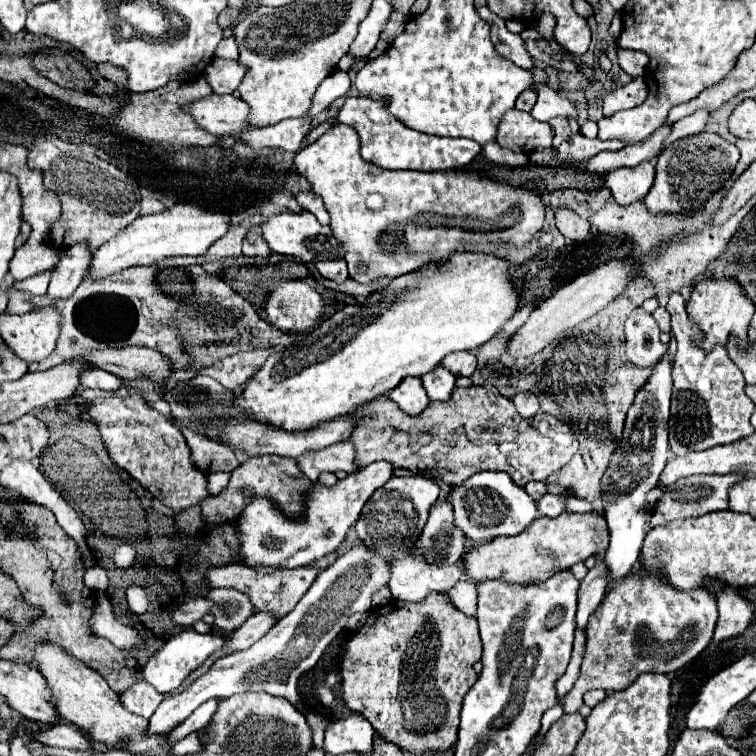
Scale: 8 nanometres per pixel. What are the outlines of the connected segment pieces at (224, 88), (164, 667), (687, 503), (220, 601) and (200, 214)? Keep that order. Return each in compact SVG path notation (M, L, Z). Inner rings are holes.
M212 59L212 63L204 69L204 77L216 95L228 95L234 93L244 79L244 67L238 61Z
M195 630L182 631L174 637L170 637L156 653L152 653L152 657L148 657L146 665L142 667L142 677L160 693L174 693L182 681L194 671L198 669L217 648L224 645L224 638L215 634L200 634Z
M730 473L730 475L692 475L684 477L676 485L668 487L666 493L660 497L660 503L656 505L652 513L652 527L674 521L674 519L684 519L684 517L700 517L704 513L712 511L724 511L728 509L728 491L740 483L746 475L740 473Z
M212 589L206 599L214 601L212 615L222 631L234 631L254 613L250 599L236 589Z
M176 203L170 209L154 215L144 215L132 221L120 235L114 235L108 243L104 243L98 251L92 253L92 263L88 267L88 277L92 281L106 279L108 275L116 275L128 267L136 265L156 265L162 259L178 257L178 255L204 255L208 247L224 237L230 229L230 215L208 211L204 207L192 203Z

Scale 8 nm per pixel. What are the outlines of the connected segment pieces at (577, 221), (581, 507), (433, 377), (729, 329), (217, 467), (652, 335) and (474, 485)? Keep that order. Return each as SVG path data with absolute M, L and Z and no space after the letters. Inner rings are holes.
M560 207L556 211L556 227L570 241L586 241L592 233L590 223L566 207Z
M566 497L566 513L588 513L594 511L594 505L588 501L580 501L576 497Z
M438 365L434 371L424 375L422 385L432 401L448 401L454 391L454 381L456 381L456 377L450 375L448 369Z
M702 279L694 285L692 297L686 303L686 311L690 315L690 321L702 331L702 347L710 351L716 345L726 345L730 337L736 337L740 349L748 349L748 325L754 315L754 303L744 295L740 283L736 279Z
M190 429L184 431L186 443L192 451L192 459L200 471L234 471L240 463L234 455L234 451L228 445L222 445L218 441L212 441L208 437L200 437L198 433L192 433Z
M640 307L630 313L624 323L626 337L626 359L636 367L656 367L660 357L666 355L668 345L660 341L660 327L650 313L644 313Z
M480 471L468 477L464 483L452 487L446 499L454 507L456 527L464 531L466 539L474 543L492 541L502 535L518 535L538 517L538 509L532 497L522 487L512 483L506 473L498 471Z

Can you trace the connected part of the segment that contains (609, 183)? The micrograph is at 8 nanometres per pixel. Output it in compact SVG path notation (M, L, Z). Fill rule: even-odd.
M644 161L636 167L620 167L610 171L604 179L604 185L610 189L612 197L620 205L630 205L644 199L654 183L654 165Z

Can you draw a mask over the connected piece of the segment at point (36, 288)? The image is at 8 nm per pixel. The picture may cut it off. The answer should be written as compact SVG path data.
M50 271L34 275L34 277L28 277L24 281L16 281L10 289L24 291L24 293L30 293L30 295L44 295L46 289L48 289L48 283L50 283Z

